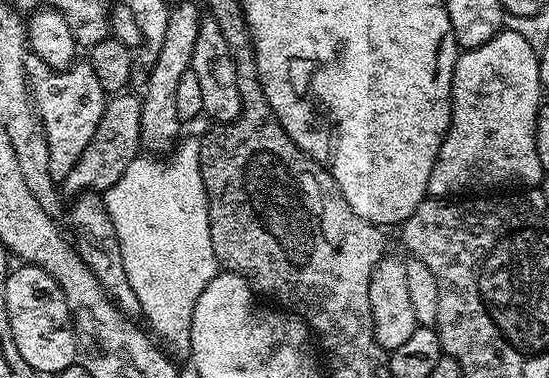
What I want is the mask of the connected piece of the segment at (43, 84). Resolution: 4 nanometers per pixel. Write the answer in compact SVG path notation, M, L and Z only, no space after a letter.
M28 53L24 57L24 68L28 74L28 90L32 92L32 102L44 124L44 136L48 138L50 177L63 181L70 169L78 165L82 149L90 145L90 137L94 137L94 129L98 129L106 93L102 85L98 85L98 77L94 77L94 69L87 61L77 61L62 71L55 71L50 65L46 65L46 61Z

